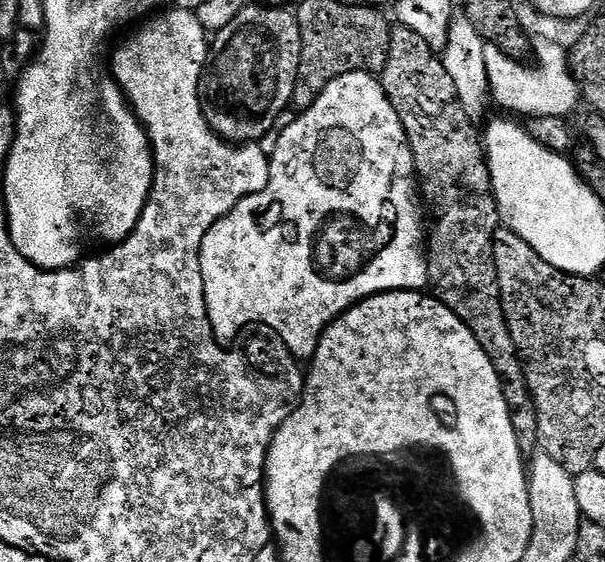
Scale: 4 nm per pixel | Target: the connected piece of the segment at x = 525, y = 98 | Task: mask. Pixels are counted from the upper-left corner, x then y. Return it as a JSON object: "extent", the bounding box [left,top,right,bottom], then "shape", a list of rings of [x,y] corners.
{"extent":[483,42,581,119],"shape":[[[557,42],[544,43],[543,54],[539,57],[539,66],[536,69],[522,65],[519,62],[522,60],[504,53],[497,45],[484,44],[483,50],[490,92],[505,108],[513,112],[510,114],[518,115],[523,119],[545,115],[570,118],[571,112],[581,105],[581,90],[575,74],[571,72],[568,50],[566,48],[563,50]]]}

